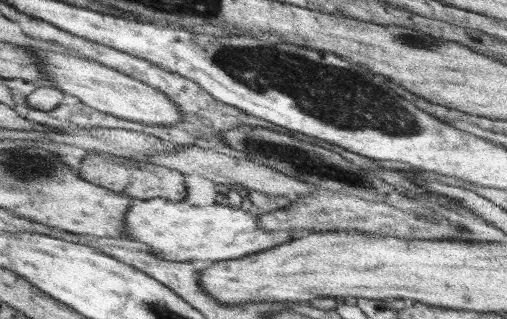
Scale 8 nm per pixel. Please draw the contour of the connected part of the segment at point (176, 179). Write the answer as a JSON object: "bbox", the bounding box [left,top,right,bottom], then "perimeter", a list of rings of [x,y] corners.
{"bbox":[79,154,187,202],"perimeter":[[[90,154],[84,158],[79,176],[91,184],[102,185],[113,192],[121,192],[137,200],[167,198],[171,201],[181,202],[187,196],[185,174],[178,170],[165,168],[136,158],[113,157],[112,155]]]}

